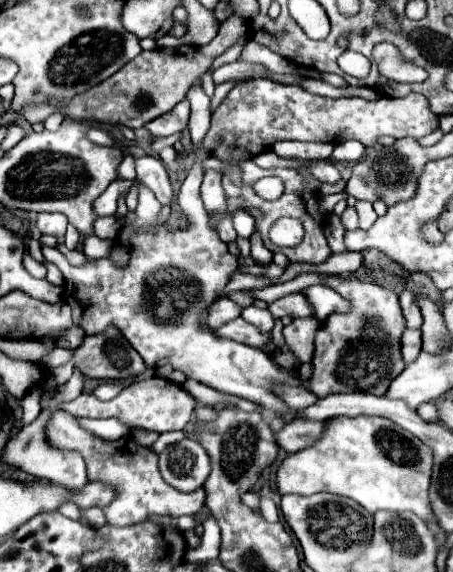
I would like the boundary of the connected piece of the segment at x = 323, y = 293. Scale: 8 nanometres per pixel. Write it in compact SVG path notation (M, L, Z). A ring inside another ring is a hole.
M316 284L316 286L310 286L302 292L312 308L312 316L320 322L324 322L324 318L328 318L330 314L334 312L342 312L346 310L346 302L342 300L342 296L338 296L338 292L332 292L328 290L328 286L324 284Z

